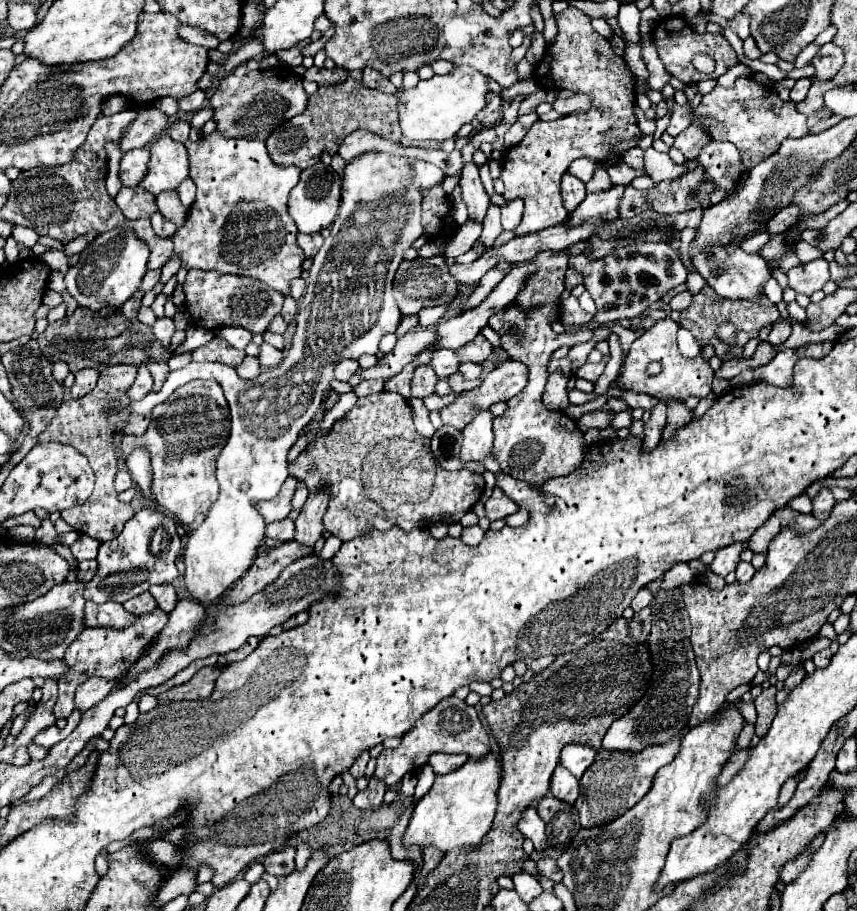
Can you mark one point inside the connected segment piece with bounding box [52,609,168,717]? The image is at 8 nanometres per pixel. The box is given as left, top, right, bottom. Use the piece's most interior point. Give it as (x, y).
(102, 652)

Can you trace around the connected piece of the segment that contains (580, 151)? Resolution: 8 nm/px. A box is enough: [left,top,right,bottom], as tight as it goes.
[500,7,640,235]

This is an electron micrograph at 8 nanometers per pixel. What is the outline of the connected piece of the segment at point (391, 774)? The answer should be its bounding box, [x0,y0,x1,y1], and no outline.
[374,697,490,787]

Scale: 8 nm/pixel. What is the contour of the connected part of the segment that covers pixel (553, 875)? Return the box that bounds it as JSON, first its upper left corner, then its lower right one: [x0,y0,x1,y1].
[538,857,562,883]

